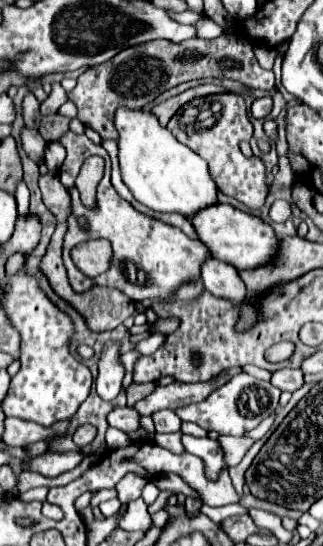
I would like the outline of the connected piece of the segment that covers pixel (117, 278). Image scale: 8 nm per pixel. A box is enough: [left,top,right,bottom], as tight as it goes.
[58,131,210,301]

